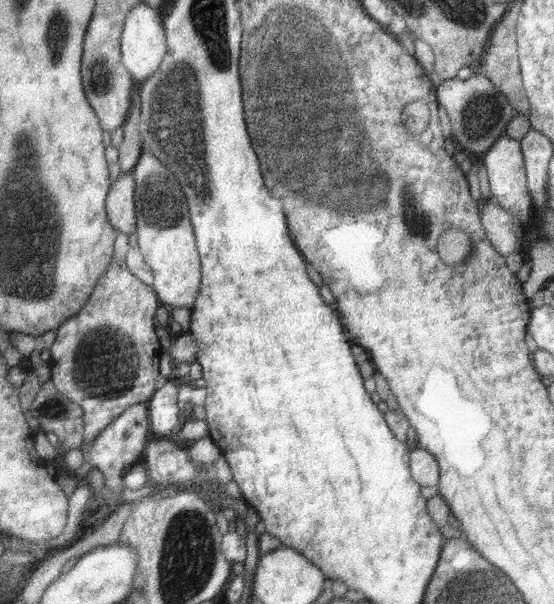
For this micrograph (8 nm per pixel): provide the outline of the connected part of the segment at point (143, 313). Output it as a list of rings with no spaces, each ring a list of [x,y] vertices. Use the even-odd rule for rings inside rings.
[[[117,255],[112,267],[103,276],[99,287],[92,295],[85,309],[68,319],[58,333],[51,347],[50,365],[52,378],[61,393],[79,403],[86,411],[86,443],[93,444],[115,421],[135,405],[149,402],[159,389],[159,377],[162,374],[163,345],[157,335],[157,313],[165,305],[155,286],[146,284],[133,273],[128,262],[121,262]]]

